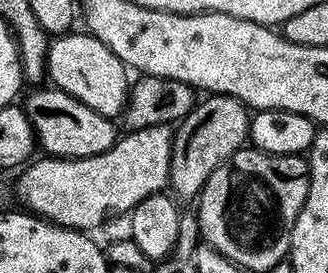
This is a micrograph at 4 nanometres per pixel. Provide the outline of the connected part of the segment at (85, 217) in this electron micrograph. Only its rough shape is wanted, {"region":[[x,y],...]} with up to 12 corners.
{"region":[[171,125],[27,163],[16,196],[91,230],[170,182]]}

